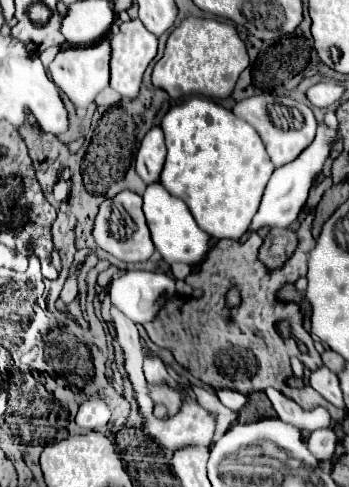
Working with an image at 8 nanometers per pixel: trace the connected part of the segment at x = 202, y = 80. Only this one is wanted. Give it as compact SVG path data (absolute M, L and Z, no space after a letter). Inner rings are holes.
M188 16L168 36L164 56L154 66L152 84L166 90L170 98L188 94L202 94L206 98L228 98L238 76L244 68L248 68L248 64L250 56L246 52L246 44L232 24Z

